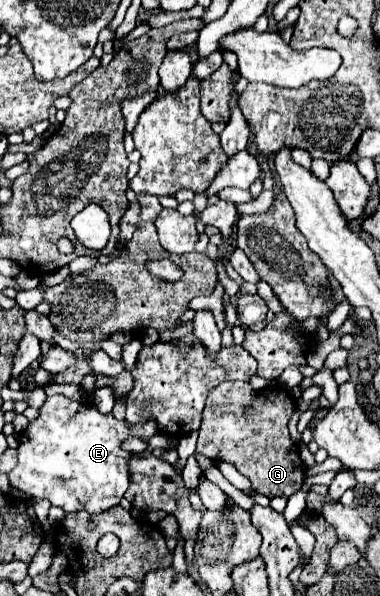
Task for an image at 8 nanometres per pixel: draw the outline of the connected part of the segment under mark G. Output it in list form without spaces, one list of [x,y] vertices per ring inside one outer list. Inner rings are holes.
[[[225,381],[207,397],[197,451],[213,461],[233,463],[251,481],[255,491],[267,497],[289,497],[301,491],[307,471],[287,429],[293,409],[295,399],[287,389],[255,391],[249,383]]]

